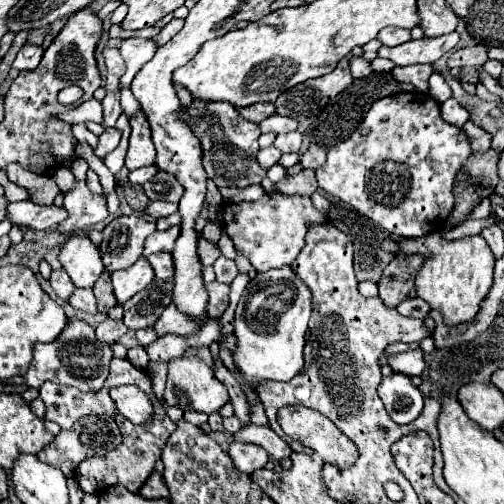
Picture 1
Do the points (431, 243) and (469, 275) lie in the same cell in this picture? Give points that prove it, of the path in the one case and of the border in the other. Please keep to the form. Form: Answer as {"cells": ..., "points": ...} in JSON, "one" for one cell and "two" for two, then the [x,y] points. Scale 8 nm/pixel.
{"cells":"one","points":[[466,263]]}

